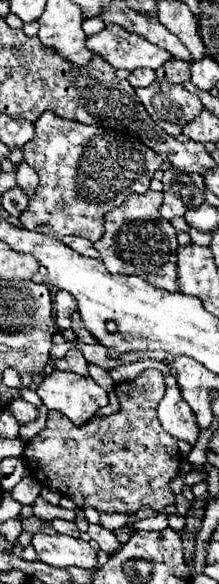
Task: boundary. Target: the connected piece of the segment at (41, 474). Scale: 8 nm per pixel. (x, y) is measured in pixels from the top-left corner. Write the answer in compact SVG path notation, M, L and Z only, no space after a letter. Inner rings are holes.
M151 368L135 380L117 384L115 392L121 410L111 416L95 416L83 426L75 426L61 412L49 412L45 428L35 438L27 440L25 446L25 460L31 474L43 486L63 490L61 494L79 508L91 506L101 514L135 514L141 506L165 510L175 504L175 496L169 492L169 480L179 472L181 454L177 438L167 434L157 420L157 404L163 389L165 383L161 371ZM81 482L93 486L87 488L89 494L79 494L85 492Z

